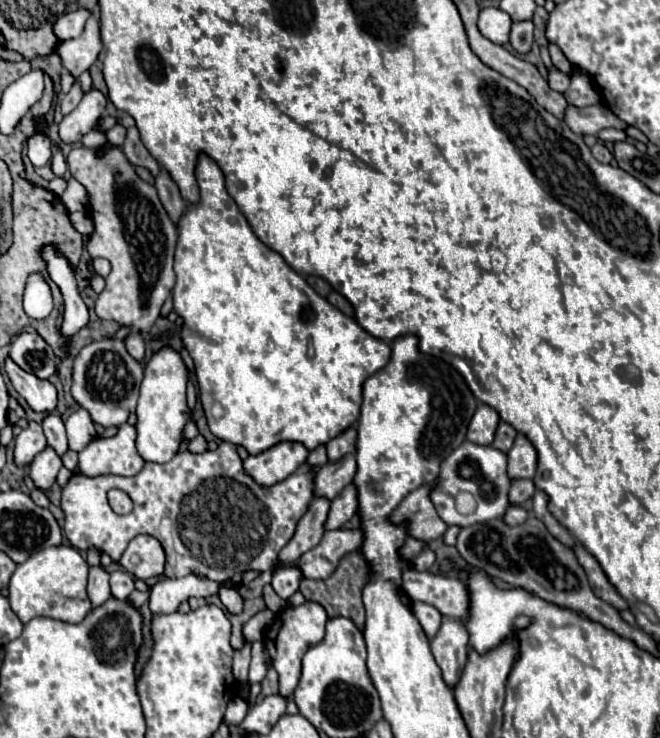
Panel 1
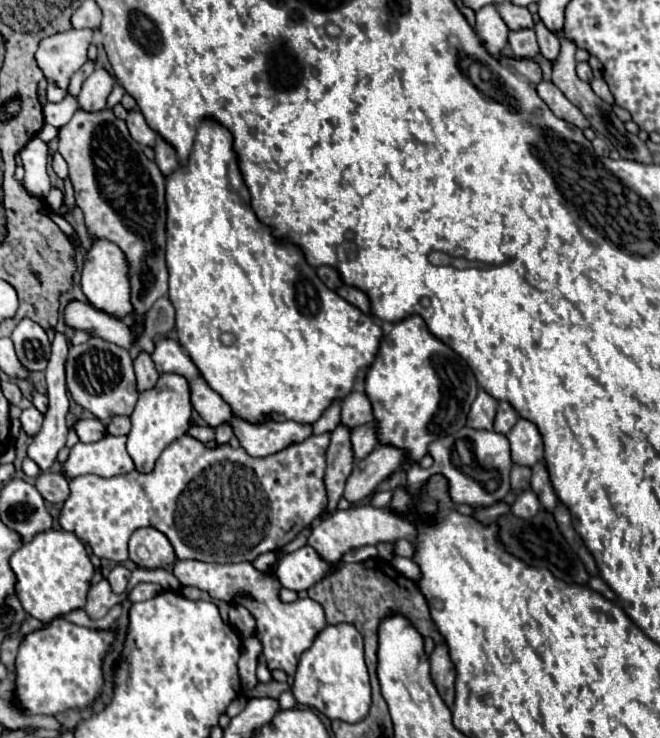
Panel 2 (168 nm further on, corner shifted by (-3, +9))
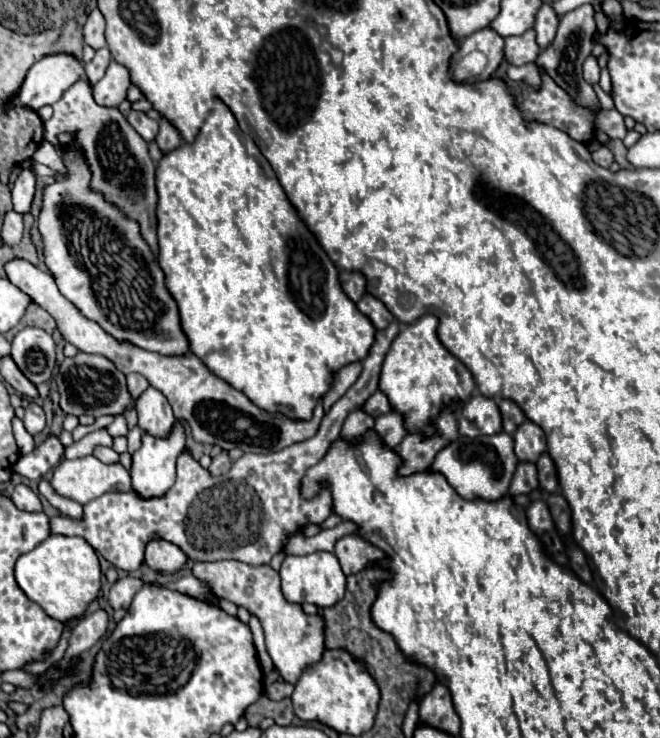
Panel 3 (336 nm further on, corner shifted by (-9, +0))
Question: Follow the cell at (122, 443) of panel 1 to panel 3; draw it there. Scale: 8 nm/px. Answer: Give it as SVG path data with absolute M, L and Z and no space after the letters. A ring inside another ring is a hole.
M85 456L77 460L63 460L55 466L51 486L59 496L65 496L69 500L75 500L79 504L87 504L93 498L99 498L107 492L125 492L131 488L131 476L129 470L125 470L119 462L117 464L103 464L95 456Z

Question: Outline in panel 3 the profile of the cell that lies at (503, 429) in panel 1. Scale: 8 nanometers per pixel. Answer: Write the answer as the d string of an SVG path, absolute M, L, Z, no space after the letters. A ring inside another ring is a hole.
M495 398L499 410L501 410L501 416L503 416L503 430L507 434L513 434L515 428L525 422L525 414L523 410L513 402L513 400L505 400L505 398Z

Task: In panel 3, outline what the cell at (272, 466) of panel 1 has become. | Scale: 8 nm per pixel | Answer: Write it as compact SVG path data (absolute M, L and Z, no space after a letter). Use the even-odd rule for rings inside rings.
M13 258L13 260L5 262L5 274L7 274L9 282L13 282L23 292L27 292L35 304L45 308L57 320L57 328L67 342L71 342L73 346L77 346L83 352L101 354L101 356L109 358L117 366L117 370L121 370L123 374L131 374L131 372L143 374L153 388L161 390L167 396L169 404L173 406L175 418L183 420L189 426L195 442L211 444L211 446L217 444L223 450L241 448L243 452L269 454L269 452L283 450L285 446L291 446L295 442L315 436L319 422L325 414L321 400L317 402L313 416L309 420L293 420L293 418L285 418L285 414L269 414L269 412L261 410L259 406L255 406L243 392L235 390L233 386L229 386L227 382L217 378L213 372L209 372L209 368L195 354L167 358L167 356L161 356L155 352L141 350L127 342L117 342L107 332L103 332L95 322L81 316L81 312L67 298L63 298L59 294L55 280L47 272L33 266L31 262Z

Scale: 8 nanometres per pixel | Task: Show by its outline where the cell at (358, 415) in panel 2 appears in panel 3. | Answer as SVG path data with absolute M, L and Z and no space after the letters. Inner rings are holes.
M377 390L375 394L371 394L363 408L365 408L365 412L367 412L367 414L371 414L371 416L375 416L375 418L377 418L377 416L381 416L381 414L385 414L385 412L391 412L389 398L387 398L381 390Z

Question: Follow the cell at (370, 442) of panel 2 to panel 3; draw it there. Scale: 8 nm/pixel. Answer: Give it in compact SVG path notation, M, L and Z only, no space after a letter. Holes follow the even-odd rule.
M391 410L389 414L381 414L381 418L375 420L375 430L389 448L395 448L401 442L401 438L407 434L403 416L395 410Z

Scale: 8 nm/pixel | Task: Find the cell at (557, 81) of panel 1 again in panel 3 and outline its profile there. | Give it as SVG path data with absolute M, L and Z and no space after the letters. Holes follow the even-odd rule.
M543 2L541 10L537 10L537 14L535 14L535 26L533 26L535 32L537 32L537 44L541 48L547 48L553 42L557 22L559 22L559 16L551 8L551 4Z

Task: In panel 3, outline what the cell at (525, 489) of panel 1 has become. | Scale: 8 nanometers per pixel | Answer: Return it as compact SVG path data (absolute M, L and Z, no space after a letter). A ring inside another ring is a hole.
M519 462L517 470L513 474L513 482L509 486L509 494L529 494L537 488L537 468L533 462Z

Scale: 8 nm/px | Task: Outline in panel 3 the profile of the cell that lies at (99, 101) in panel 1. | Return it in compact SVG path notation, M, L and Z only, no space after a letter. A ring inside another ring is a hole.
M113 60L105 76L97 82L97 86L93 86L95 102L103 106L119 106L125 100L129 86L131 86L129 70Z

